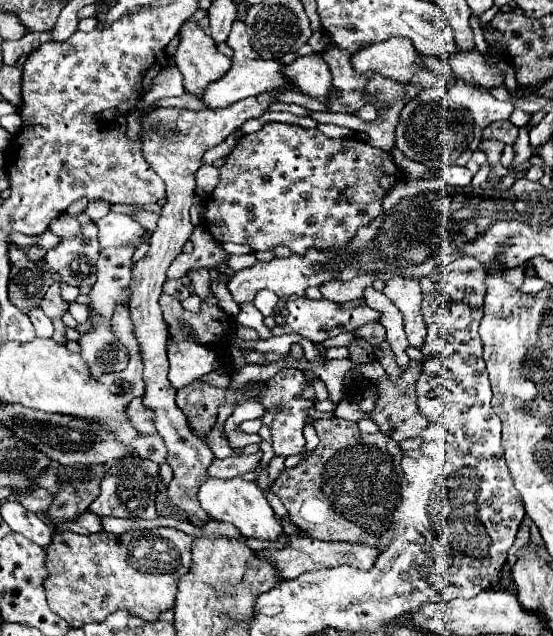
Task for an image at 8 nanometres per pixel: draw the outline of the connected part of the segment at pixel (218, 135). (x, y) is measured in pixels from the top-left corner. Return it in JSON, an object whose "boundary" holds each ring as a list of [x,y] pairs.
{"boundary":[[[271,91],[271,95],[263,93],[251,99],[243,99],[233,103],[225,109],[209,111],[189,111],[189,109],[153,109],[141,115],[141,143],[143,155],[151,169],[165,181],[167,185],[167,203],[163,205],[163,213],[159,223],[151,235],[149,251],[143,259],[139,259],[133,267],[133,281],[131,281],[131,299],[129,311],[131,321],[135,325],[133,333],[139,343],[143,355],[143,381],[145,381],[145,395],[143,405],[155,413],[155,427],[157,433],[163,437],[167,447],[167,463],[173,469],[173,479],[167,487],[171,501],[183,509],[189,517],[197,517],[207,521],[209,515],[201,509],[197,499],[197,489],[207,477],[207,465],[213,459],[213,451],[193,435],[187,425],[183,411],[175,403],[175,389],[167,379],[169,363],[167,363],[167,323],[163,319],[163,311],[159,307],[159,295],[163,293],[163,283],[167,279],[167,269],[175,261],[175,257],[183,251],[183,245],[193,233],[193,225],[189,221],[189,207],[195,197],[195,173],[203,163],[203,153],[215,145],[219,145],[229,133],[239,129],[245,121],[263,117],[269,107],[277,101],[283,91]]]}

